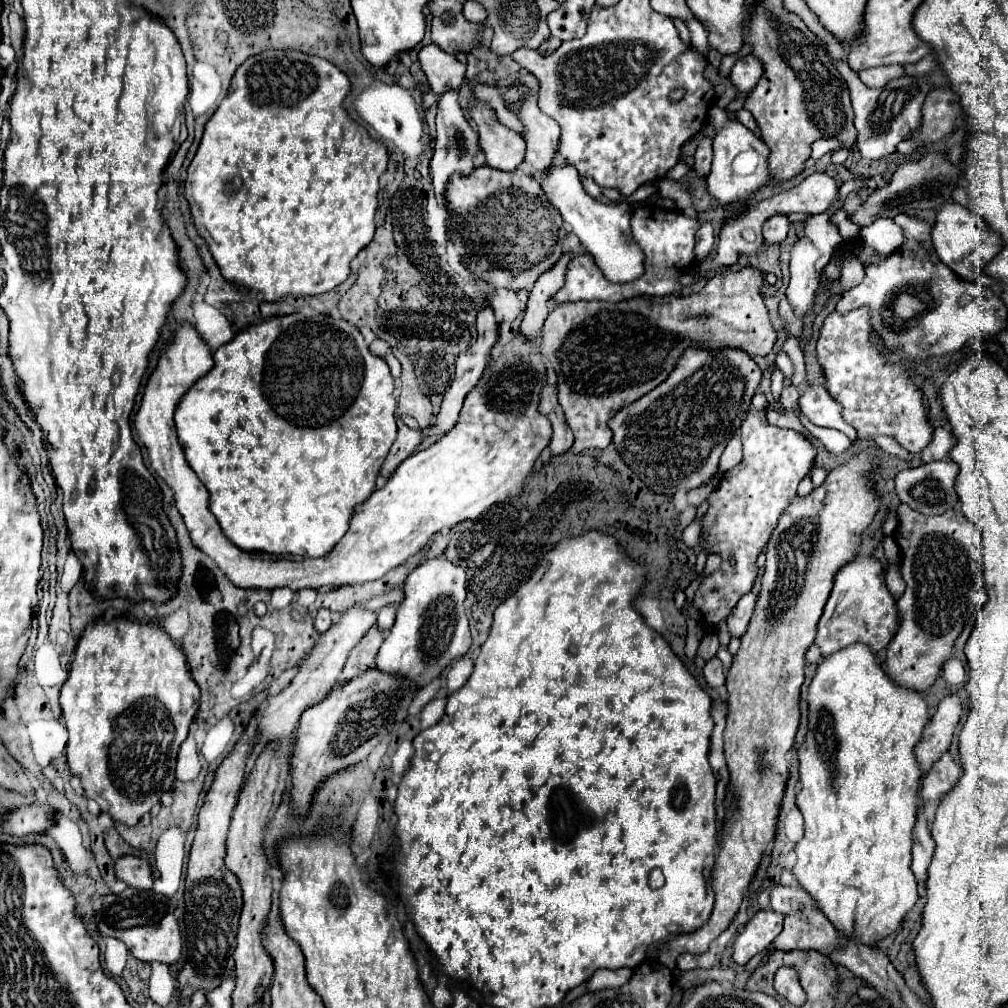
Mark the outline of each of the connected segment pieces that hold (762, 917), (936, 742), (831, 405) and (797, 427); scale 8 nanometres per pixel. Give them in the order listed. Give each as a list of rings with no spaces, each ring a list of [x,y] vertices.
[[[770,908],[756,912],[746,922],[738,938],[734,940],[734,954],[732,954],[734,962],[748,964],[750,958],[766,950],[776,940],[776,936],[782,932],[782,922],[784,922],[784,916]]]
[[[955,694],[947,695],[940,704],[936,714],[930,718],[930,722],[924,728],[922,740],[918,744],[918,762],[922,772],[926,774],[932,766],[932,762],[936,758],[940,758],[940,754],[944,750],[948,750],[950,742],[952,742],[952,734],[956,730],[956,724],[960,722],[964,714],[961,700]]]
[[[804,388],[800,394],[800,410],[816,426],[834,428],[854,436],[854,430],[842,418],[842,406],[824,388]]]
[[[794,406],[790,412],[784,412],[784,414],[782,414],[782,416],[778,416],[778,418],[768,418],[768,422],[772,422],[774,426],[780,426],[780,428],[790,428],[790,430],[798,432],[800,436],[810,438],[810,432],[806,430],[806,426],[802,424],[802,420],[800,420],[798,412],[794,412],[794,410],[798,410],[798,408]]]

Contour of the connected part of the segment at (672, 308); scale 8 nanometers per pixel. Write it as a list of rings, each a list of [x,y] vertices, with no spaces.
[[[744,266],[744,268],[740,268],[738,272],[726,270],[726,272],[720,272],[720,274],[712,276],[700,292],[696,292],[696,294],[692,294],[692,296],[688,296],[688,298],[670,298],[668,302],[666,302],[666,300],[656,300],[656,298],[632,298],[632,300],[624,300],[624,302],[616,302],[616,304],[612,304],[612,302],[600,302],[600,300],[592,300],[592,302],[580,300],[580,302],[562,302],[562,304],[556,304],[556,306],[550,310],[550,314],[548,314],[546,322],[544,322],[544,328],[542,328],[542,354],[548,356],[552,368],[554,368],[554,372],[556,372],[556,376],[558,376],[558,402],[560,402],[564,414],[566,414],[568,426],[570,426],[572,432],[574,432],[574,444],[572,444],[572,448],[570,448],[568,452],[570,452],[570,454],[580,454],[580,452],[590,450],[590,448],[606,448],[606,446],[612,442],[612,432],[610,432],[610,428],[608,428],[608,420],[610,420],[620,408],[632,404],[632,402],[638,400],[640,396],[644,396],[644,394],[648,394],[650,390],[654,390],[656,386],[660,386],[660,384],[670,376],[670,372],[676,368],[678,360],[684,356],[684,352],[686,352],[688,348],[702,348],[702,350],[736,348],[736,350],[746,352],[746,354],[752,356],[752,358],[756,358],[756,356],[766,356],[766,354],[772,350],[774,342],[776,342],[776,330],[772,328],[772,324],[770,324],[770,320],[768,320],[768,310],[766,310],[766,306],[764,306],[762,290],[764,290],[764,280],[762,280],[760,272],[758,272],[756,268]]]

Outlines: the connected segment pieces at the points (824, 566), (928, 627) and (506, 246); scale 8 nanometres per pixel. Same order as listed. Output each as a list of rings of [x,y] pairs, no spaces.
[[[860,454],[850,458],[846,464],[828,472],[824,484],[814,488],[810,496],[796,498],[782,514],[772,538],[766,544],[766,566],[762,576],[762,590],[758,594],[754,616],[748,624],[748,630],[740,638],[740,648],[732,658],[732,668],[726,676],[728,690],[728,718],[724,730],[724,758],[728,764],[730,780],[726,784],[726,818],[720,830],[720,846],[712,866],[712,888],[716,894],[714,910],[706,926],[696,930],[696,934],[688,934],[688,938],[674,938],[666,946],[656,950],[656,958],[664,962],[670,970],[676,970],[676,960],[684,952],[702,952],[700,944],[710,944],[716,940],[734,920],[740,910],[740,904],[748,892],[750,882],[756,878],[758,866],[762,858],[770,852],[776,838],[776,824],[780,812],[780,800],[784,796],[784,786],[788,780],[788,750],[794,744],[794,736],[800,724],[800,686],[804,682],[804,654],[808,646],[814,642],[816,624],[822,616],[824,602],[828,600],[832,588],[832,574],[844,564],[850,562],[860,544],[860,534],[872,522],[878,510],[878,498],[874,496],[866,472],[876,464],[868,454]]]
[[[906,504],[898,506],[900,524],[894,540],[900,548],[900,566],[906,592],[896,602],[902,618],[896,638],[886,650],[884,670],[900,686],[924,692],[940,676],[946,660],[954,656],[954,644],[976,606],[984,604],[982,556],[972,544],[968,518],[956,510],[926,516]]]
[[[482,166],[470,176],[452,178],[448,184],[448,202],[456,214],[450,240],[460,256],[464,256],[464,246],[472,246],[476,262],[466,264],[462,260],[462,264],[488,286],[532,290],[536,278],[558,262],[558,248],[562,248],[558,234],[552,232],[550,236],[544,236],[542,224],[542,214],[552,214],[556,208],[548,202],[540,184],[532,176],[520,170],[502,172]]]

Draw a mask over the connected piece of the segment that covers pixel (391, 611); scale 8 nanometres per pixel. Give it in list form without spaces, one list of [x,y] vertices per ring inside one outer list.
[[[388,604],[384,606],[380,612],[380,620],[378,620],[378,626],[382,630],[388,630],[392,624],[394,624],[394,616],[396,616],[396,604]]]

